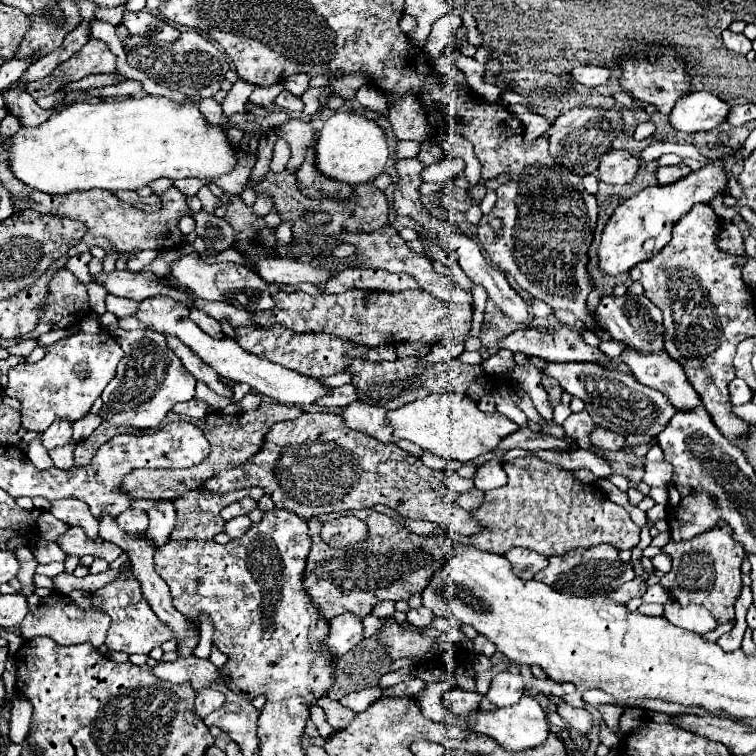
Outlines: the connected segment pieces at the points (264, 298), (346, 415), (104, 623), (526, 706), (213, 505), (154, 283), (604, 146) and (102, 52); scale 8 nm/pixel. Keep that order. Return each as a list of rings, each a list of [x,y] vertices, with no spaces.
[[[191,252],[191,254],[181,256],[173,264],[169,274],[175,276],[183,288],[191,288],[199,298],[205,298],[205,300],[223,300],[235,308],[243,306],[245,310],[251,310],[251,312],[273,308],[273,296],[271,296],[269,284],[263,282],[253,270],[249,270],[247,266],[241,266],[241,264],[233,264],[233,262],[209,264],[209,262],[201,260],[197,252]]]
[[[355,402],[355,404],[347,404],[345,408],[341,408],[339,416],[345,420],[347,428],[353,428],[359,432],[369,432],[369,436],[383,440],[383,442],[393,440],[393,436],[391,436],[393,428],[387,424],[385,408]]]
[[[53,594],[49,598],[29,596],[29,612],[21,622],[21,637],[27,641],[39,636],[49,636],[61,646],[89,642],[95,648],[101,648],[105,642],[105,634],[109,630],[109,622],[111,618],[107,614],[99,614],[93,610],[81,610],[77,608],[73,600],[61,594]]]
[[[523,696],[515,706],[509,708],[495,708],[493,712],[481,712],[477,710],[473,716],[473,730],[479,734],[485,734],[493,740],[497,740],[497,744],[501,744],[501,748],[509,750],[509,752],[521,752],[525,748],[537,748],[539,744],[543,744],[549,736],[549,724],[543,716],[543,708],[541,704],[531,698],[531,696]]]
[[[241,488],[237,492],[227,492],[217,496],[215,492],[205,492],[205,490],[187,490],[185,496],[179,496],[177,500],[173,500],[175,510],[177,510],[177,524],[171,532],[173,540],[213,540],[219,532],[223,532],[225,528],[225,520],[221,518],[221,508],[225,508],[227,504],[241,500],[241,498],[255,498],[259,500],[263,496],[261,488]]]
[[[115,270],[111,274],[101,272],[93,278],[93,282],[101,284],[109,294],[133,298],[137,302],[141,302],[149,296],[161,294],[179,300],[190,308],[193,307],[193,300],[187,294],[166,287],[161,280],[157,280],[157,276],[153,272],[135,272],[135,274],[127,272],[127,270]]]
[[[573,108],[553,120],[551,128],[543,134],[549,140],[551,156],[577,176],[587,176],[597,170],[603,152],[611,150],[615,136],[623,130],[623,120],[615,110],[601,108]]]
[[[89,38],[89,42],[77,52],[77,56],[69,58],[65,64],[59,64],[47,78],[27,84],[27,92],[33,98],[49,96],[55,90],[63,88],[63,84],[81,80],[89,74],[109,74],[115,72],[117,56],[109,50],[103,40]]]

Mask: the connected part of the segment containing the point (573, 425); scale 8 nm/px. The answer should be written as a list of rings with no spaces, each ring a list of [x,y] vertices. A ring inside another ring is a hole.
[[[583,410],[579,414],[571,414],[565,422],[563,422],[563,428],[565,428],[565,434],[571,436],[579,448],[589,448],[591,446],[591,432],[595,430],[595,422],[591,420],[591,416]]]

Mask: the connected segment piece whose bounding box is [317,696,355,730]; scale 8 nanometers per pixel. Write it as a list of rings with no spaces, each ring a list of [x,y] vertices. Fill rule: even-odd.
[[[321,696],[321,700],[317,700],[317,704],[325,710],[327,722],[329,722],[335,730],[345,728],[345,726],[353,720],[353,716],[355,716],[355,712],[349,712],[345,706],[341,706],[339,702],[329,700],[327,696]]]

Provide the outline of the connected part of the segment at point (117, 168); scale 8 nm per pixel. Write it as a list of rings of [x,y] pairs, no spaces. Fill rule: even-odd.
[[[147,96],[147,98],[131,98],[121,102],[99,102],[87,104],[77,102],[61,112],[55,112],[45,124],[25,126],[17,134],[11,136],[9,166],[17,180],[35,188],[39,192],[51,196],[65,196],[69,192],[83,190],[137,190],[147,186],[155,178],[205,178],[213,180],[225,172],[229,172],[235,162],[235,150],[227,142],[225,130],[209,128],[201,112],[191,104],[179,104],[163,96]]]

